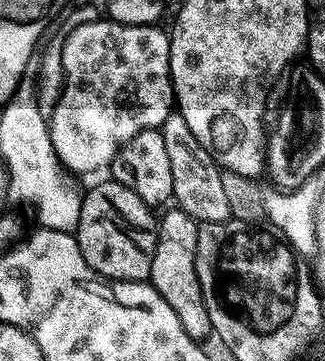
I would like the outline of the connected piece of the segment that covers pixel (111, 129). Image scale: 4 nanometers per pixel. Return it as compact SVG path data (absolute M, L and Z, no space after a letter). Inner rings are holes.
M101 18L89 24L77 24L72 33L64 36L62 66L64 89L58 98L58 106L50 117L52 149L76 172L92 172L95 168L107 169L116 151L142 128L160 128L166 117L174 112L172 71L170 70L169 33L160 26L150 24L115 24ZM132 84L132 112L119 104L120 87Z

